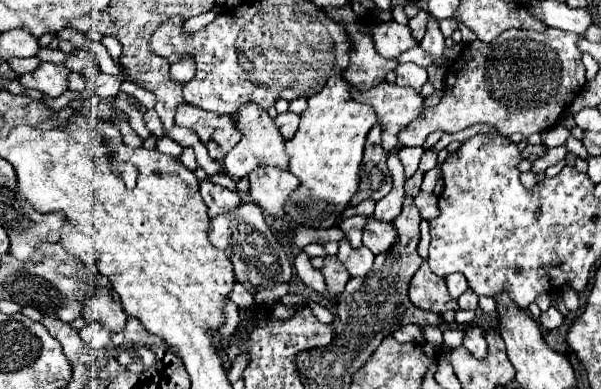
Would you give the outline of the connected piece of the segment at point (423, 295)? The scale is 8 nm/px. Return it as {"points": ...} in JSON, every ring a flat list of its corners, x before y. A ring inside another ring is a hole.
{"points":[[421,265,409,285,409,297,415,307,431,311,431,313,445,313,449,309,457,309,457,301,449,297,445,279,437,277,429,265]]}

